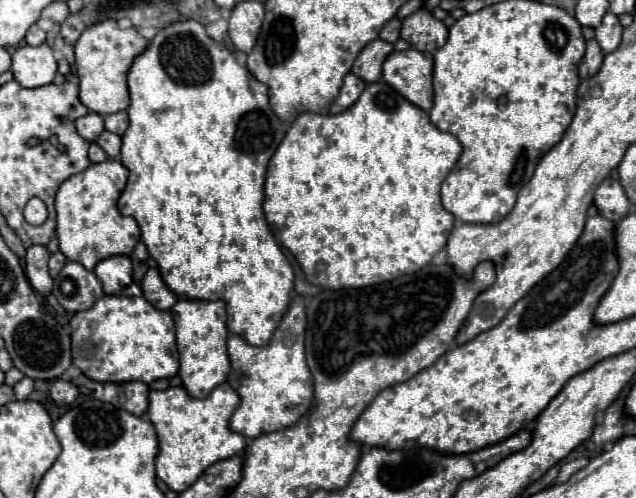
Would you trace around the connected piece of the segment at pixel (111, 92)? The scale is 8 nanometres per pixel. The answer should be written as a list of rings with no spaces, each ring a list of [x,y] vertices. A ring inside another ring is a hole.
[[[105,19],[87,27],[81,33],[75,45],[75,65],[79,75],[79,97],[89,111],[99,115],[109,115],[115,111],[123,111],[129,107],[129,91],[127,91],[127,71],[137,55],[141,55],[149,47],[149,41],[139,35],[135,27],[121,29],[115,19]]]

